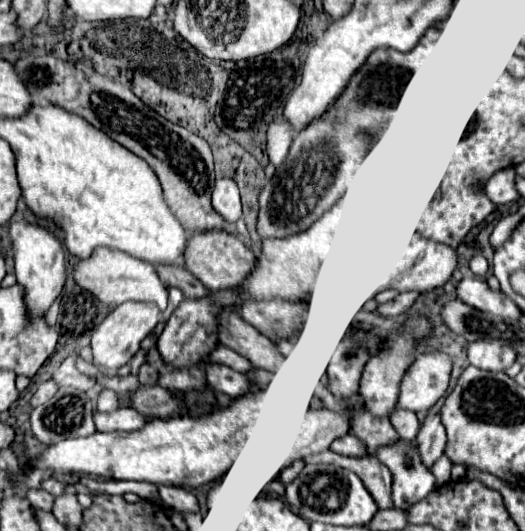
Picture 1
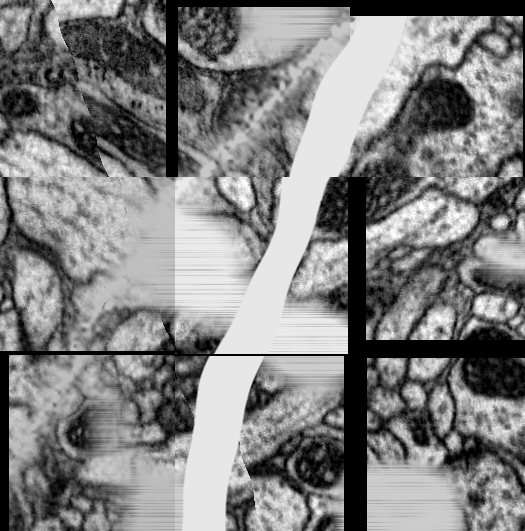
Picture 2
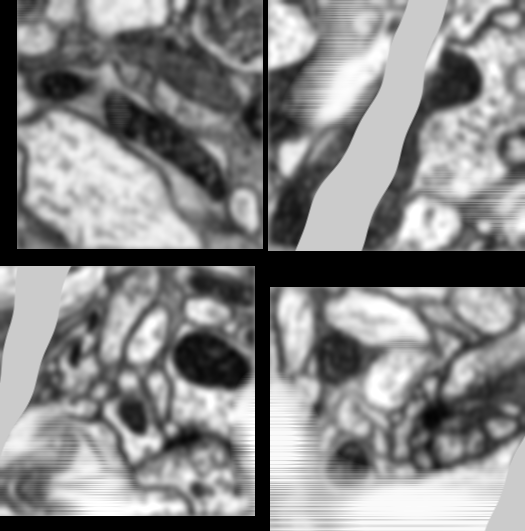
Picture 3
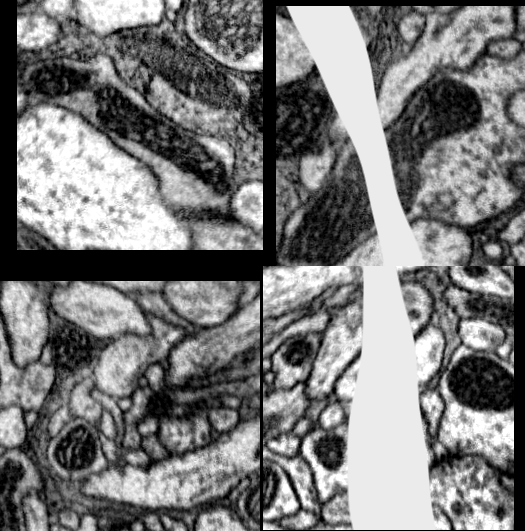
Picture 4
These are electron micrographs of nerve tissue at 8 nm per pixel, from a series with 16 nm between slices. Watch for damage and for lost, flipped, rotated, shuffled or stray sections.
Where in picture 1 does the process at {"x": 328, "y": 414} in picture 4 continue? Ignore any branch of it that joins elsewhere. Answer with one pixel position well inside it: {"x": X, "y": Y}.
{"x": 407, "y": 425}

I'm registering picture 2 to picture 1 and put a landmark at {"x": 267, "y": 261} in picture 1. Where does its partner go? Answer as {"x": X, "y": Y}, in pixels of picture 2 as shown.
{"x": 313, "y": 260}

